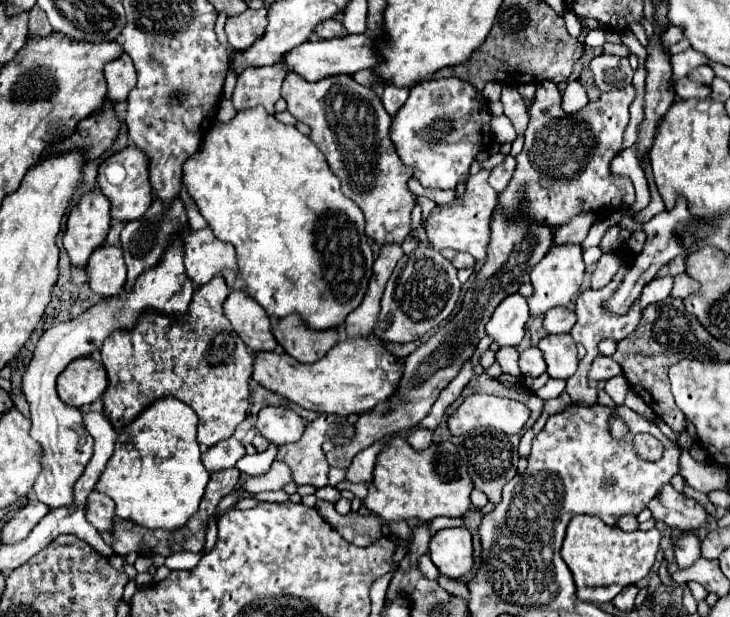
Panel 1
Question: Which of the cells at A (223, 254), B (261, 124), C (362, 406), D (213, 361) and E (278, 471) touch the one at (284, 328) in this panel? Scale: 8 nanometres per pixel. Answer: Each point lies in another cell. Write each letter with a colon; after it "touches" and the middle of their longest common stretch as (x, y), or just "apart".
A: apart
B: touches (306, 325)
C: touches (313, 362)
D: apart
E: apart

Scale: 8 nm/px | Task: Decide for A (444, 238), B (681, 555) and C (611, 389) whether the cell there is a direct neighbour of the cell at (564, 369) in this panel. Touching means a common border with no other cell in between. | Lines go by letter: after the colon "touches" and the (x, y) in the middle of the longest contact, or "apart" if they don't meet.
A: apart
B: apart
C: apart

